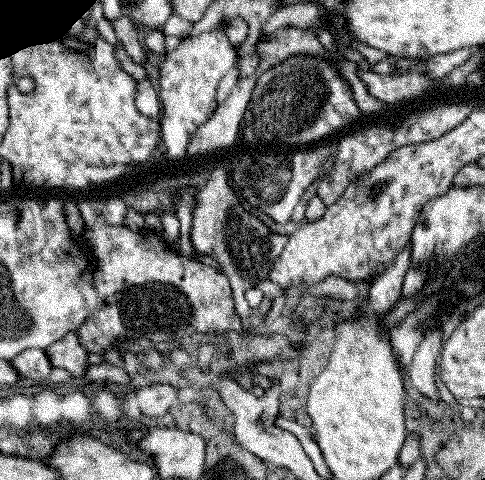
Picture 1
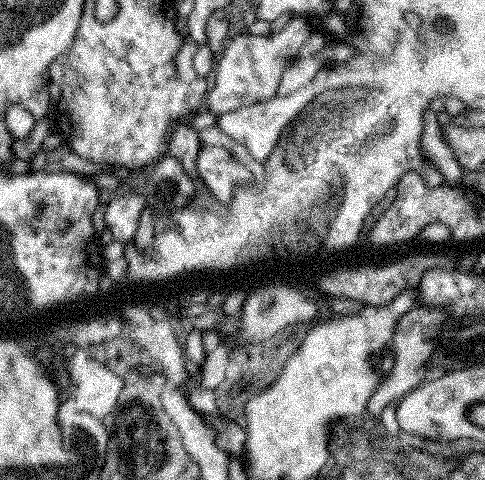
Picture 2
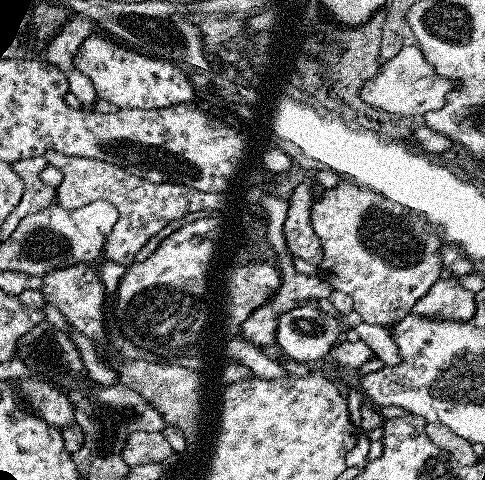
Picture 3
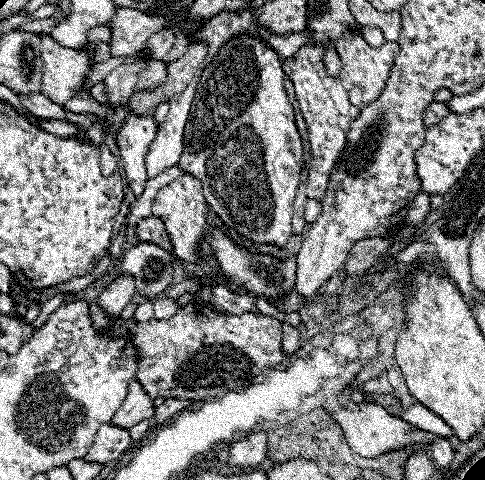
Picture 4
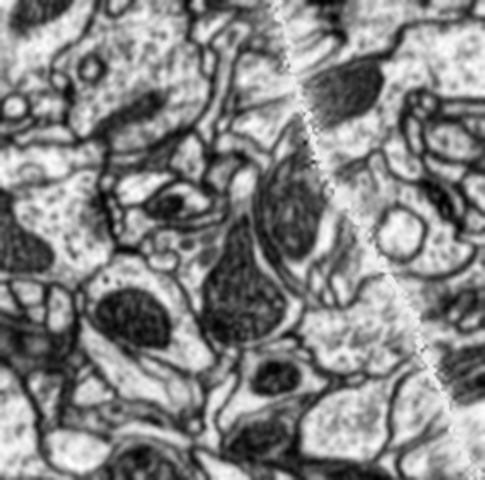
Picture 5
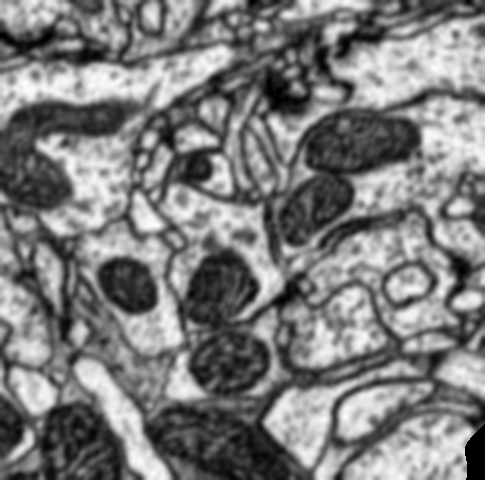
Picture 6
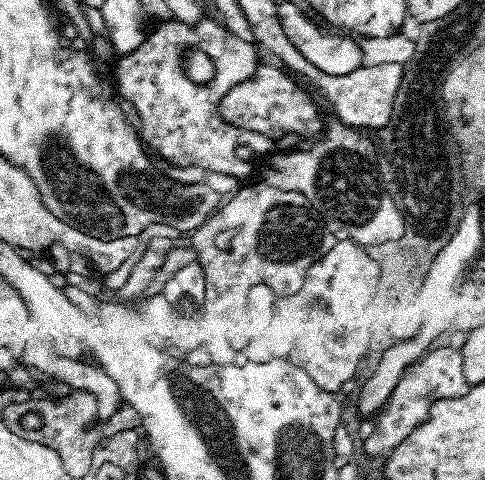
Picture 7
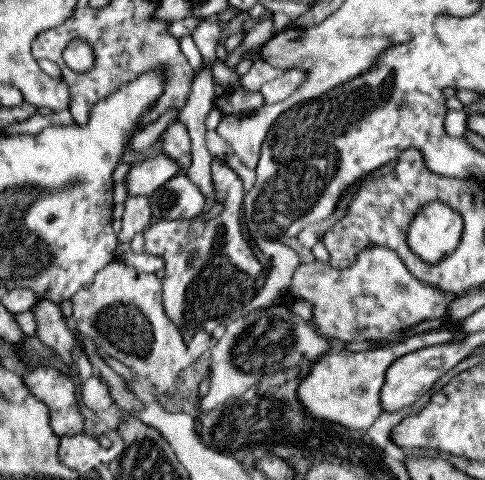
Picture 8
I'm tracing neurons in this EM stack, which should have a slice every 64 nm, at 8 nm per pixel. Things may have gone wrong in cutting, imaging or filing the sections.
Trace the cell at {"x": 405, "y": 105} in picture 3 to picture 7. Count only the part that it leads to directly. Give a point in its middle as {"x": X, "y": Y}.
{"x": 482, "y": 353}

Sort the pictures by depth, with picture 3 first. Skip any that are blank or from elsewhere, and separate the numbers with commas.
3, 4, 1, 2, 5, 8, 6, 7

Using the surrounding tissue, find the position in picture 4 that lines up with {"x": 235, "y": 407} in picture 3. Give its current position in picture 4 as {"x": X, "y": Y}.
{"x": 99, "y": 198}

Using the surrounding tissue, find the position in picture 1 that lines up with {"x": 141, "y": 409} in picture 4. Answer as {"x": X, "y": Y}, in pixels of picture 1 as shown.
{"x": 68, "y": 356}

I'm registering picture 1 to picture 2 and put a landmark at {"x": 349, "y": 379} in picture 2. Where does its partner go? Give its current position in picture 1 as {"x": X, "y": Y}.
{"x": 384, "y": 355}

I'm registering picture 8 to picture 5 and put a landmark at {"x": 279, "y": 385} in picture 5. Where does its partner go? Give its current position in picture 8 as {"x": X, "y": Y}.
{"x": 267, "y": 354}

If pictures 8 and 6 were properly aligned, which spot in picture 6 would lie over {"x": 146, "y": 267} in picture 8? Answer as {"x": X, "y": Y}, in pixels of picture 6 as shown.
{"x": 161, "y": 229}

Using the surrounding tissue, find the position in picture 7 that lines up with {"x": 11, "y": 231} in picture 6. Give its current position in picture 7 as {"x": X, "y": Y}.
{"x": 354, "y": 454}

